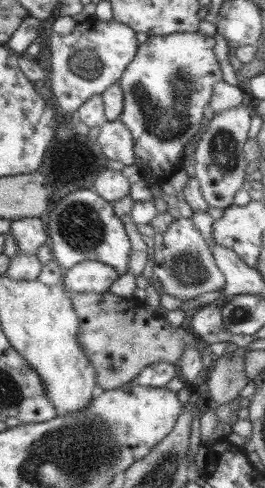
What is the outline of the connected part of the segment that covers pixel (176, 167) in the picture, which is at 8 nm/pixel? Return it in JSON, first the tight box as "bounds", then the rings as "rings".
{"bounds":[117,31,223,182],"rings":[[[199,31],[173,33],[169,36],[149,36],[145,43],[138,46],[135,58],[117,81],[124,97],[123,111],[118,119],[131,132],[136,156],[142,160],[143,165],[151,169],[154,178],[159,182],[184,168],[184,146],[198,133],[213,88],[223,80],[220,65],[213,52],[215,44],[213,35],[208,36]]]}

